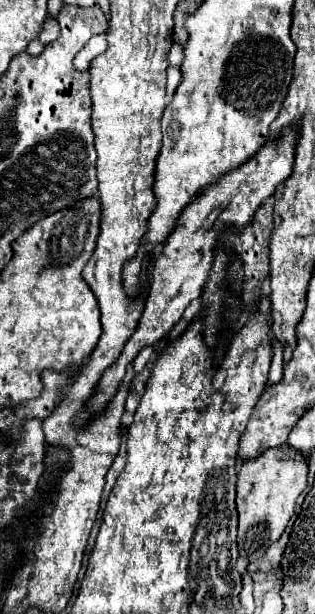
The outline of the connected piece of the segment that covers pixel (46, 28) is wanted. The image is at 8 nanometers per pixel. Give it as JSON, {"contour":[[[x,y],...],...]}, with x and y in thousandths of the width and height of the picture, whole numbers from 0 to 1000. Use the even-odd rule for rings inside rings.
{"contour":[[[143,31],[143,41],[137,41],[137,47],[130,47],[130,54],[124,54],[117,64],[124,64],[137,73],[149,73],[149,70],[162,70],[181,57],[187,57],[187,37],[181,37],[175,31]]]}

